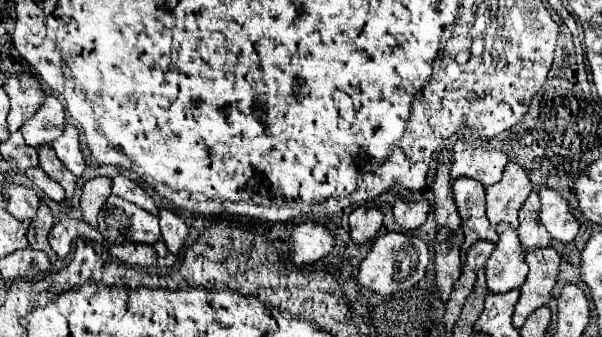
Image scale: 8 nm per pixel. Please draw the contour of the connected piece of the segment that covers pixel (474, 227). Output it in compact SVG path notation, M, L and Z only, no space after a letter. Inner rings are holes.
M459 178L453 182L453 200L457 206L457 212L461 216L461 228L465 234L465 240L461 244L461 258L465 260L465 254L471 244L479 240L497 242L495 228L487 222L485 210L483 210L483 192L485 188L479 186L479 182L471 178Z

